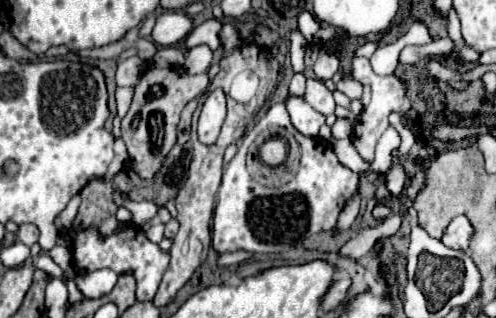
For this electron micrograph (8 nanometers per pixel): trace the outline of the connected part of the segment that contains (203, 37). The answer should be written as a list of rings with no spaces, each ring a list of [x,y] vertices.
[[[207,20],[203,22],[201,26],[193,28],[185,40],[183,40],[183,46],[187,50],[191,50],[193,46],[199,46],[199,44],[207,44],[211,50],[217,50],[219,44],[221,44],[221,38],[219,38],[219,32],[221,32],[223,24],[219,20]]]

